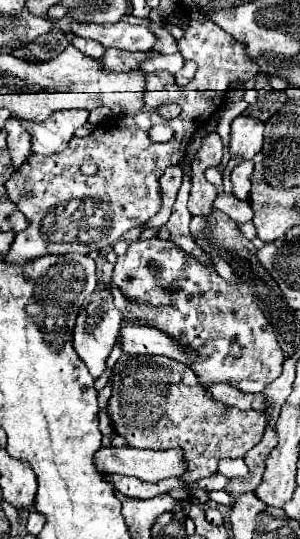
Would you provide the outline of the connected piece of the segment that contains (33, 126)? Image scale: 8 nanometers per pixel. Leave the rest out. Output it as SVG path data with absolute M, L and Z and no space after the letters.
M58 110L42 122L22 120L22 126L32 136L34 154L60 154L74 136L74 130L86 120L88 110Z

